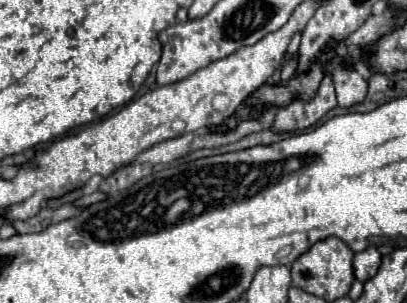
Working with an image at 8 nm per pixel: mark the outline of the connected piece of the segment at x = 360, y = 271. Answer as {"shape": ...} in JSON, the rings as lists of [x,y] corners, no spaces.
{"shape":[[[369,246],[367,250],[355,252],[353,256],[353,270],[355,270],[355,278],[359,282],[367,282],[369,278],[373,278],[379,270],[381,264],[381,254],[377,252],[375,246]]]}

